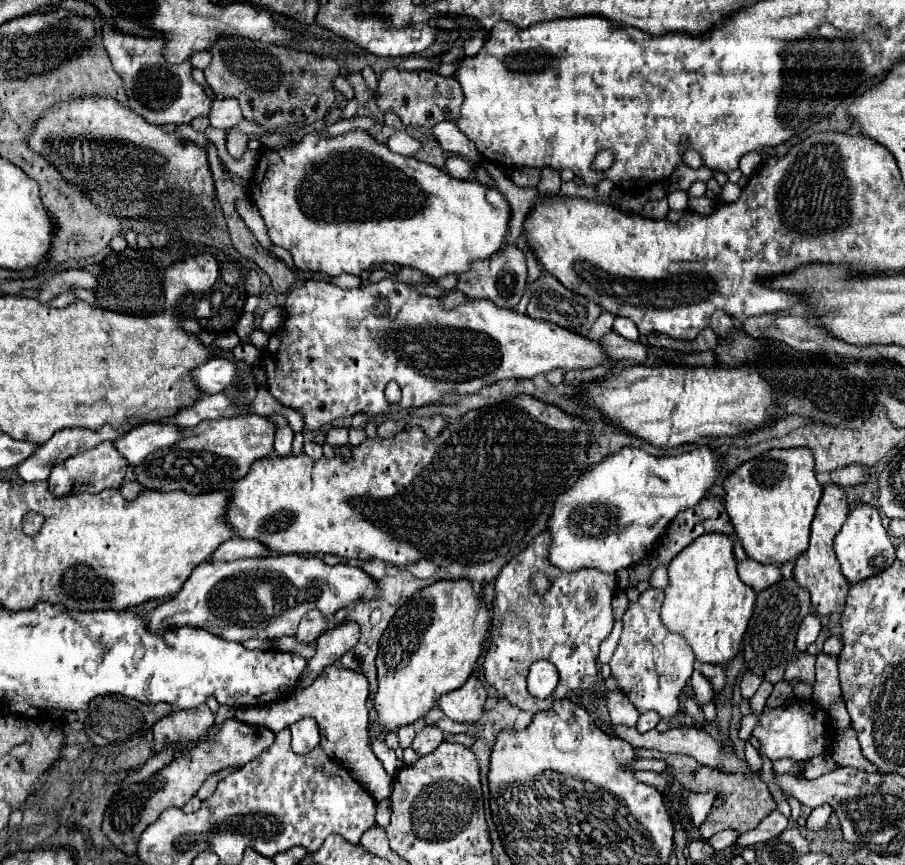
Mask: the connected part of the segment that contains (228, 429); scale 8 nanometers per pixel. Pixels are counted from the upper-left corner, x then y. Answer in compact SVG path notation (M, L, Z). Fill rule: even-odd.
M240 415L220 421L204 421L192 429L182 429L184 439L172 447L162 447L144 459L140 467L136 467L136 481L140 481L146 489L158 491L174 491L184 489L186 493L208 493L208 491L230 491L236 481L240 481L252 467L254 461L266 459L274 455L274 435L276 425L268 418L250 418L250 415Z

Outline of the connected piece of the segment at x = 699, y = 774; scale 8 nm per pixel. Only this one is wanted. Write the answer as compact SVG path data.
M640 749L640 757L654 757L654 759L662 759L668 763L668 771L672 773L672 777L686 789L692 793L708 793L714 791L716 797L722 797L720 807L712 807L706 821L700 825L700 835L702 839L710 839L712 835L724 831L724 829L732 829L742 833L748 833L752 829L756 829L756 825L772 811L776 809L776 803L768 791L768 787L760 781L760 779L746 779L742 775L728 775L722 773L718 769L712 767L704 767L700 765L694 757L688 755L668 755L668 753L660 753L656 749Z

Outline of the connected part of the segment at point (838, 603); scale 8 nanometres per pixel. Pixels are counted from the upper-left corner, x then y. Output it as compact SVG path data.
M826 485L822 499L818 503L818 509L816 509L816 517L814 517L812 527L810 527L810 547L804 555L800 555L796 559L796 567L794 567L794 581L800 587L806 587L810 591L812 607L816 609L818 615L832 615L832 613L844 611L850 583L844 579L844 575L840 571L832 541L834 541L834 535L844 525L846 517L848 517L848 503L846 503L844 489L836 487L836 485Z

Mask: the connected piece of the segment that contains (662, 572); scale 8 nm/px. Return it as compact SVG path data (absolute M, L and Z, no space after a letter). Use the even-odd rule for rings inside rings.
M658 567L658 569L652 573L650 585L656 587L656 589L660 589L660 591L664 591L664 589L668 587L668 571L666 571L666 567Z

